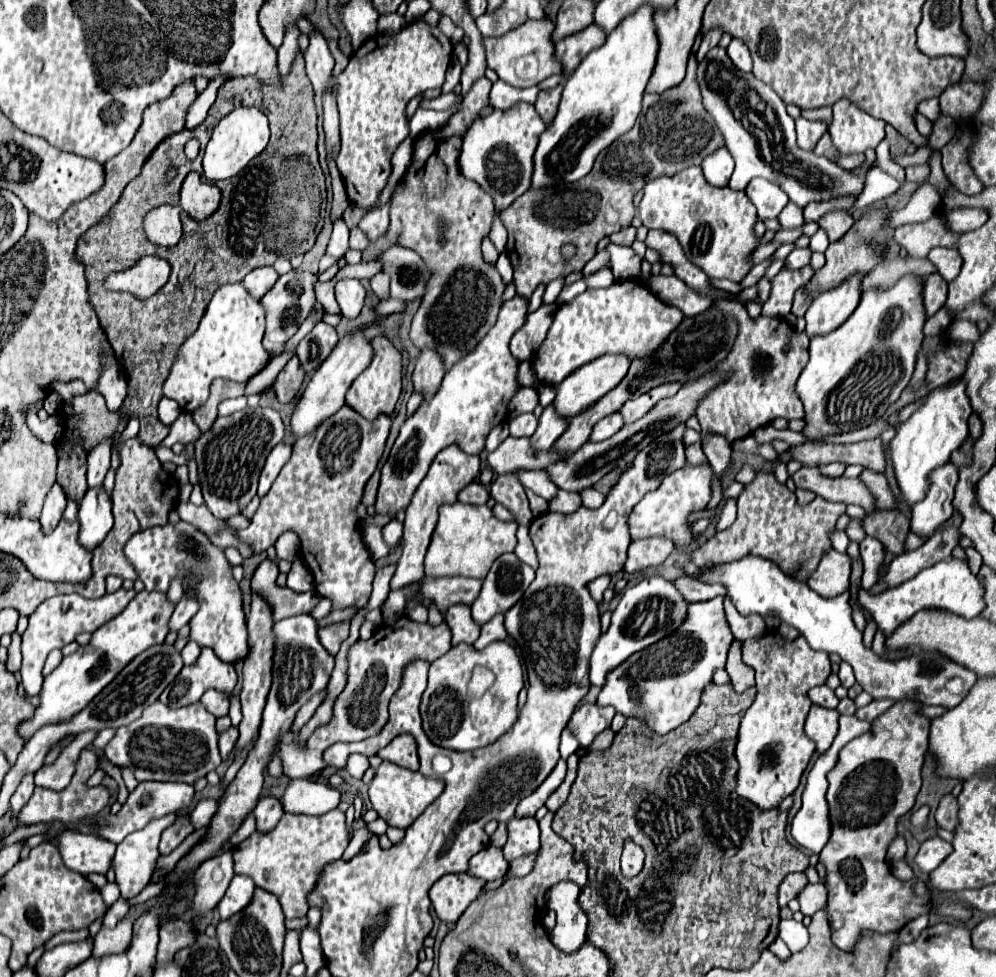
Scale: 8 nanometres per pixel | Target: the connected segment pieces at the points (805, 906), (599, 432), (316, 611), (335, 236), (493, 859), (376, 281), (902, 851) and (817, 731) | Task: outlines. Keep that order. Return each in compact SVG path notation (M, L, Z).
M808 884L800 894L800 912L804 916L814 916L814 912L822 910L826 906L826 888L824 884Z
M616 412L616 414L610 414L610 416L602 418L600 422L596 422L596 426L594 426L594 430L592 430L590 440L592 440L592 442L602 442L602 440L606 440L606 438L614 436L622 426L624 426L622 416L620 416L618 412Z
M322 598L321 601L310 611L310 614L320 620L326 617L332 610L332 602L327 598Z
M343 219L333 224L333 232L328 243L326 254L340 259L349 249L349 228Z
M486 846L482 852L478 852L476 856L470 858L468 874L490 882L490 880L502 878L506 874L506 870L508 870L508 862L502 856L502 848Z
M384 272L376 274L376 276L370 280L370 284L372 284L372 290L376 292L376 296L380 296L382 300L386 300L386 298L388 298L390 288L388 288L388 276L386 276Z
M897 835L888 848L886 859L893 864L903 858L906 854L906 851L907 845L904 838L900 835Z
M812 706L806 718L806 734L816 742L818 754L824 754L826 748L832 746L838 734L838 710L828 710L822 706Z

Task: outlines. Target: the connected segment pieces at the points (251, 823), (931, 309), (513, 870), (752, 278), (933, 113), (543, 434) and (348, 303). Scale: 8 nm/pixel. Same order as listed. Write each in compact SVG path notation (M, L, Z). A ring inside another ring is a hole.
M249 814L244 820L241 827L235 832L230 838L230 843L232 847L237 846L241 842L243 842L246 838L248 838L252 833L256 830L256 820L254 815Z
M930 274L924 278L924 308L928 316L934 316L946 302L948 282L940 274Z
M538 852L514 860L514 862L510 864L508 873L505 876L506 880L508 880L508 878L523 877L529 874L532 871L532 868L534 868L534 860L536 860L536 856L538 856Z
M774 256L768 258L768 260L764 260L764 262L760 262L760 264L756 264L756 266L750 270L750 274L746 276L746 280L742 280L742 288L754 286L754 284L756 284L764 274L766 274L766 268L772 264L772 260L774 260Z
M930 98L918 104L918 112L924 114L928 120L936 120L940 116L940 106L938 106L938 98Z
M546 406L542 416L540 416L540 422L538 422L538 430L536 434L530 438L534 448L552 448L552 444L564 434L564 430L568 428L568 418L560 416L554 406Z
M346 278L336 284L336 302L344 318L356 318L364 306L364 288L358 280Z

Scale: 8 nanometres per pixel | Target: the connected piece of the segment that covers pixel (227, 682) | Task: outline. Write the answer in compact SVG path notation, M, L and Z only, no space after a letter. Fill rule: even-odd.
M202 648L200 658L192 666L184 666L176 680L162 692L160 700L170 708L194 704L210 688L230 694L236 686L236 670L222 664L210 648Z

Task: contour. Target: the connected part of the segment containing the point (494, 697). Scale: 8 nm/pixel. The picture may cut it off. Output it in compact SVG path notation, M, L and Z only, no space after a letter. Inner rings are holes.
M508 642L488 644L484 650L476 652L468 644L460 644L458 648L450 648L442 658L430 664L428 672L428 688L422 694L420 714L422 728L428 740L440 748L470 752L476 748L484 748L496 742L502 734L506 734L516 718L518 718L518 692L524 686L524 674L516 650ZM474 666L486 666L494 672L494 684L480 696L468 698L468 682L472 678Z

